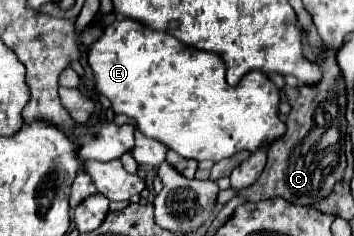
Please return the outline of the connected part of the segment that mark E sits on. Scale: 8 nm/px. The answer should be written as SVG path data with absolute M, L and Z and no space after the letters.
M116 20L112 22L98 42L92 44L88 52L88 64L94 72L96 90L104 94L116 114L124 114L136 120L142 134L160 140L164 146L174 150L184 158L212 160L230 158L242 150L254 154L258 148L274 144L286 134L286 124L280 120L280 100L282 92L268 80L264 72L250 70L236 86L230 86L224 78L224 62L214 52L202 52L192 46L184 46L174 36L166 32L154 32L140 26L136 20Z

